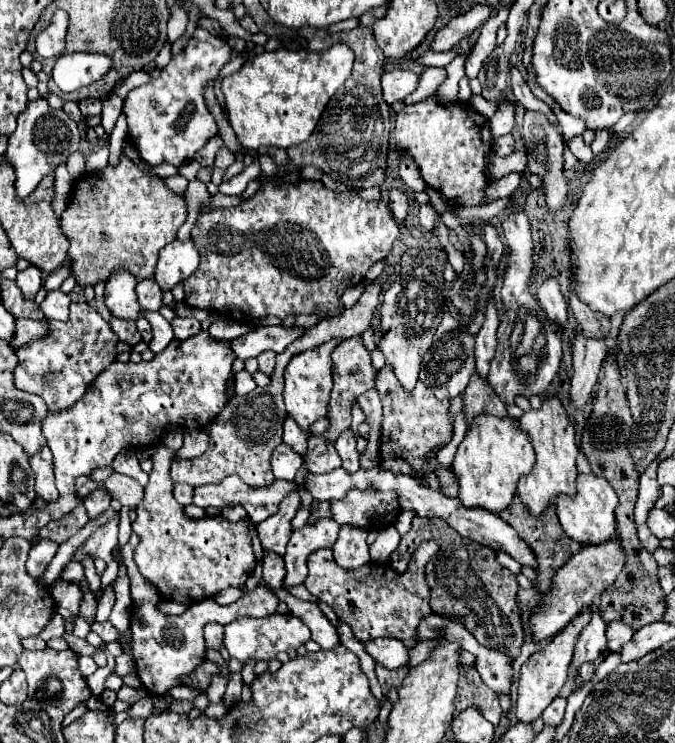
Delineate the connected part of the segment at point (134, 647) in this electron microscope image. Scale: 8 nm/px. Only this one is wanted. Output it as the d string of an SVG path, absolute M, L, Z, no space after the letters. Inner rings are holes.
M133 533L129 543L121 549L123 563L129 573L129 583L131 583L131 639L129 639L129 649L131 657L137 665L137 675L145 689L153 695L165 695L167 689L179 685L179 677L189 675L199 667L205 659L205 641L203 641L203 627L209 621L217 621L221 625L227 625L239 617L269 617L275 613L279 599L271 589L265 585L257 585L251 591L245 591L243 597L231 605L219 605L213 599L191 605L183 615L167 615L157 609L161 595L153 585L149 585L147 579L137 571L137 565L133 561L133 549L137 547L139 537Z

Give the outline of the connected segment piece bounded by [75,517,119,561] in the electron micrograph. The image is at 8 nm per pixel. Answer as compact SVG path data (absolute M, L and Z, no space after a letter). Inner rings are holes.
M119 517L109 519L105 525L101 525L77 551L75 561L81 561L87 553L93 557L101 557L105 561L111 561L111 551L117 547L117 533L119 533Z

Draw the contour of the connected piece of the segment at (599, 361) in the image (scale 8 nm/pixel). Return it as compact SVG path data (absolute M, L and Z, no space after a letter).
M583 331L573 339L573 369L571 399L577 409L583 409L591 399L593 387L597 385L599 371L607 357L607 345L603 337L587 337Z

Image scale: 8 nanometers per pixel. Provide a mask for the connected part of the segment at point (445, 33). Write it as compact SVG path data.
M487 3L473 5L471 11L453 17L445 27L441 27L435 33L435 39L431 43L431 49L433 51L451 51L463 37L471 35L489 17L491 17L491 7Z

